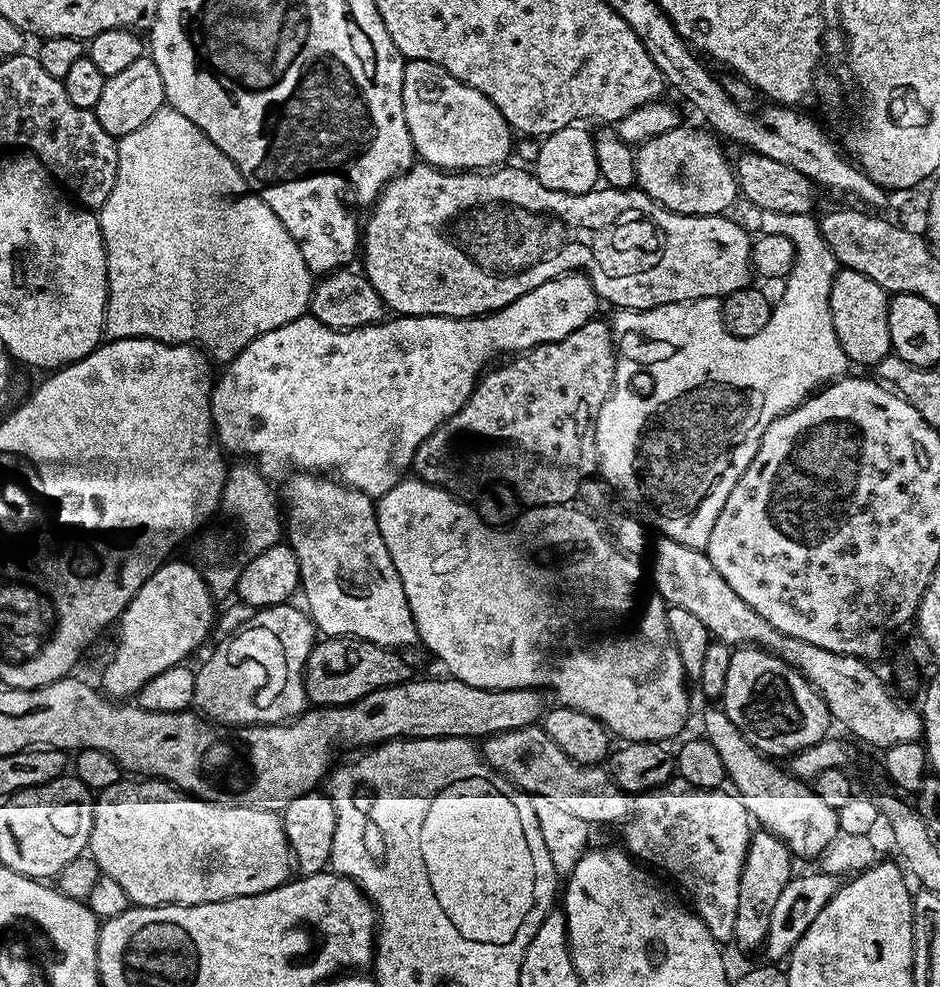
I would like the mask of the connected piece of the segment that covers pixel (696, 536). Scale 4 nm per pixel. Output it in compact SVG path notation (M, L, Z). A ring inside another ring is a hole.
M760 212L758 218L760 218L759 231L761 233L777 232L783 236L790 236L796 250L792 275L787 277L782 284L784 293L781 294L780 301L778 299L775 301L770 314L770 322L766 322L766 326L762 326L762 330L758 330L758 334L754 334L750 338L738 338L734 334L730 334L722 322L721 301L715 296L688 300L685 304L667 304L657 308L647 308L641 312L620 310L615 313L616 317L611 317L610 320L617 354L616 377L612 393L606 398L596 419L596 445L600 459L599 479L607 484L613 493L621 492L630 503L637 504L644 511L643 519L657 533L701 550L708 547L710 530L714 530L714 522L718 522L718 514L722 514L722 506L726 506L726 498L730 498L730 490L734 490L734 486L738 486L738 478L742 478L742 474L746 474L750 462L754 462L754 454L758 454L758 446L762 442L770 422L774 422L791 408L797 408L799 404L803 404L821 386L843 377L850 368L850 362L834 334L834 326L830 318L830 290L832 289L832 279L836 277L838 271L838 265L830 246L820 233L817 217L812 214Z

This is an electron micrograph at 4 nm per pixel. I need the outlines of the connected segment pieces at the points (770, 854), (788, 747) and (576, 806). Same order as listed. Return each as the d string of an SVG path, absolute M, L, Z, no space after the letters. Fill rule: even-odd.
M763 830L753 831L738 886L738 919L734 921L732 935L734 944L737 944L742 951L763 949L764 939L770 930L770 914L778 902L778 894L786 890L794 875L792 863L794 863L792 851L777 836Z
M740 646L733 651L732 657L730 658L730 670L726 670L726 690L722 697L722 707L724 713L730 718L730 722L734 722L734 726L738 726L738 730L744 735L746 742L753 744L758 751L769 758L780 758L776 756L791 757L803 748L814 746L819 740L823 740L829 735L828 724L830 725L830 717L828 707L824 704L824 699L813 690L812 683L801 672L789 666L785 660L781 660L780 657L773 656L771 652L766 652L764 649L755 646Z
M543 727L519 728L487 737L482 744L485 764L499 772L508 783L529 796L550 798L561 810L582 818L589 826L623 825L634 811L634 800L610 778L607 767L578 764L570 759L544 732Z

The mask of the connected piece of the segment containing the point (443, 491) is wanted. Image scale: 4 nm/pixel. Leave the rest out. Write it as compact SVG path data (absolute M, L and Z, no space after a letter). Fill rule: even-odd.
M405 478L400 481L398 486L394 486L394 490L390 490L387 494L379 497L376 504L376 521L378 522L378 530L382 534L382 542L386 542L386 550L390 550L390 558L394 562L394 570L398 570L398 578L402 578L402 590L406 590L406 602L410 606L410 614L414 618L414 626L416 627L416 634L419 643L425 644L442 663L448 667L447 675L454 680L461 680L470 686L478 686L479 688L493 688L494 690L514 690L515 688L535 688L537 690L545 690L549 688L550 691L556 692L556 696L561 705L566 708L573 708L580 710L582 714L588 714L595 718L598 722L602 722L604 727L608 729L613 737L621 736L619 739L624 742L668 742L671 736L676 736L684 728L684 723L688 720L688 688L686 677L684 675L684 667L682 666L682 658L678 654L678 650L672 641L672 635L668 629L668 608L659 596L649 595L649 600L644 600L644 584L640 579L645 579L646 572L643 567L640 568L635 559L624 555L619 551L610 539L609 533L604 532L591 520L587 511L581 510L576 506L565 506L563 504L555 504L549 508L533 507L531 510L525 511L511 526L500 528L492 528L488 524L483 524L480 521L480 516L476 512L475 507L463 504L463 499L457 498L453 493L449 492L447 488L436 487L432 484L426 483L424 480L417 478Z

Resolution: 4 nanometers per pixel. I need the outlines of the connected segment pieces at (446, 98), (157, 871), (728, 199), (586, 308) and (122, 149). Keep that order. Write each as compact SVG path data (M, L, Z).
M410 60L402 74L402 110L415 155L425 164L445 170L492 170L503 165L512 152L512 127L502 118L498 106L478 90L454 78L442 66L425 60Z
M124 788L109 790L95 801L94 826L90 830L87 851L93 862L100 868L103 875L114 878L122 890L126 890L129 901L133 905L142 908L157 908L163 904L181 904L182 906L198 906L206 902L222 902L230 898L242 898L243 896L257 896L266 890L281 888L288 883L294 872L292 851L286 838L286 830L281 813L266 808L242 808L239 806L225 806L220 802L201 800L187 794L172 794L176 796L140 796L136 788Z
M672 128L666 134L639 145L636 152L636 184L651 200L672 212L681 212L687 216L719 216L729 211L728 207L735 202L736 196L738 200L736 173L720 149L721 141L711 131L700 128Z
M569 272L567 276L542 282L542 286L534 286L534 290L491 313L492 348L496 352L508 352L504 354L519 354L543 344L558 342L586 326L586 322L597 319L596 307L601 307L601 304L594 286L583 272Z
M162 107L138 130L119 137L118 178L114 190L110 190L110 198L98 209L100 233L104 239L104 249L108 259L108 305L104 311L104 336L108 340L122 338L146 338L157 340L163 344L190 344L199 346L213 361L227 362L236 357L254 338L266 334L270 330L278 330L278 326L286 326L286 322L294 322L309 311L312 303L314 273L306 266L306 258L302 258L302 250L290 238L286 226L278 222L278 214L266 206L259 196L253 194L244 177L210 138L190 118L178 114L173 108Z

